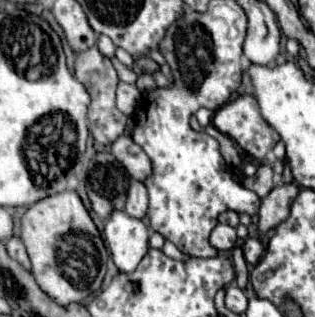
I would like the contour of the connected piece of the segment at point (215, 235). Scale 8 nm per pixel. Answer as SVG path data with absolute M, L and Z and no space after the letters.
M219 223L213 231L211 231L211 245L219 251L229 251L233 249L237 243L237 235L235 235L235 227L231 225L223 225Z

